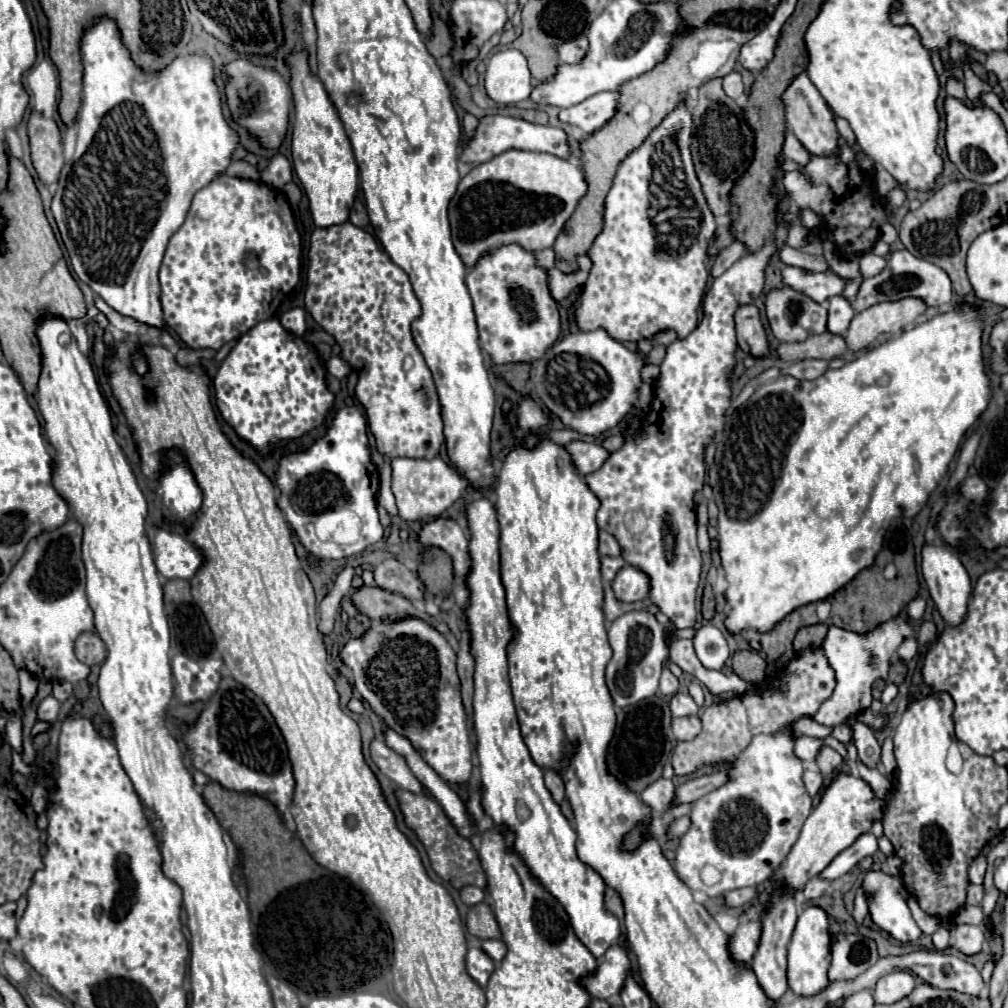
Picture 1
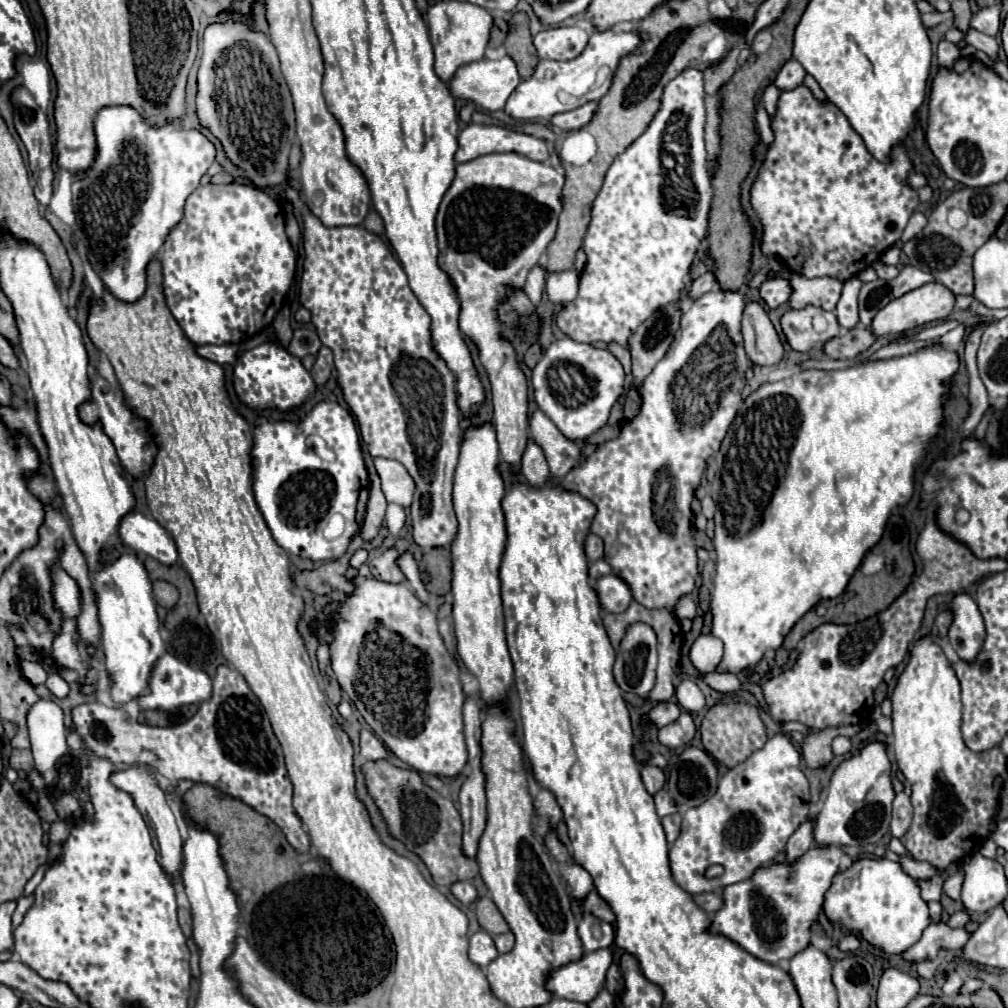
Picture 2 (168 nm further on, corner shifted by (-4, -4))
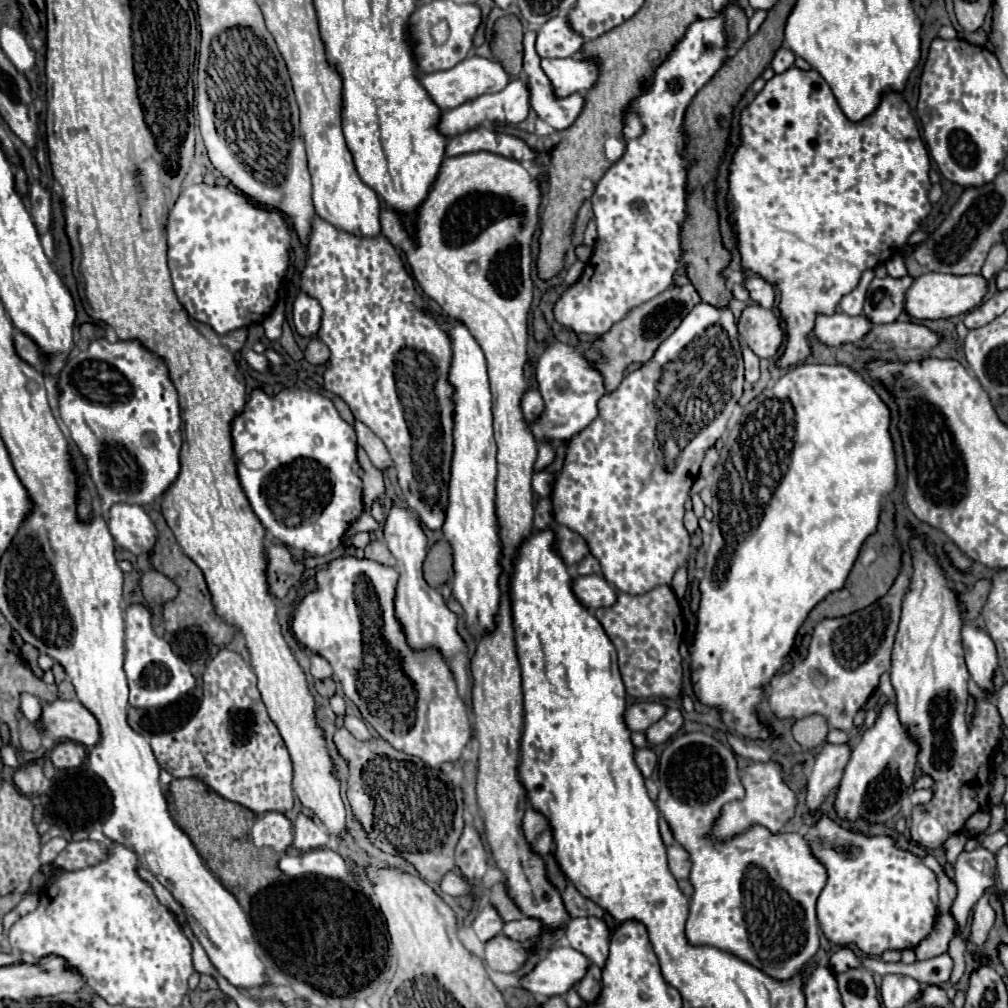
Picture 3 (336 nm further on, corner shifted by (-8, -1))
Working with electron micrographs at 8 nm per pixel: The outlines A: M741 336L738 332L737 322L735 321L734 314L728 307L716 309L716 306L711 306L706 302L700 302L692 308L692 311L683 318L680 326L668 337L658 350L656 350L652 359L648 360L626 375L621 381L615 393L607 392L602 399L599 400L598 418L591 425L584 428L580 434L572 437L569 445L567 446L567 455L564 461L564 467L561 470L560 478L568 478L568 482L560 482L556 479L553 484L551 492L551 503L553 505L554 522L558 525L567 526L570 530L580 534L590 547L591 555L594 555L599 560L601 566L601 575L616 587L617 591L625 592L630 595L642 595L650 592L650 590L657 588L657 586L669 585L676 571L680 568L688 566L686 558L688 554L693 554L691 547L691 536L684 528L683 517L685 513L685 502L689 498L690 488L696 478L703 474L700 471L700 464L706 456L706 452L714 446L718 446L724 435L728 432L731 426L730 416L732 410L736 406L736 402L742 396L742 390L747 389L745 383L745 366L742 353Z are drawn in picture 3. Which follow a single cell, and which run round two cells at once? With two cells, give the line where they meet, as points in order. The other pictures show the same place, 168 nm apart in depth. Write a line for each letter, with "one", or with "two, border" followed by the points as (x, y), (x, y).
A: one

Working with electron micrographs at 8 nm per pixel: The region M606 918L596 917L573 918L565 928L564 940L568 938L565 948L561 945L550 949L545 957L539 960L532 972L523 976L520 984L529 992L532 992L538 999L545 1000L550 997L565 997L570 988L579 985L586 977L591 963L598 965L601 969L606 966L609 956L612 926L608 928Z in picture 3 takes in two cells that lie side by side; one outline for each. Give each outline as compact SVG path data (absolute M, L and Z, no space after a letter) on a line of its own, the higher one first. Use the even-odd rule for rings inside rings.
M573 918L565 928L564 940L567 946L586 955L590 962L601 969L606 966L609 956L612 926L608 928L606 918Z
M567 945L550 949L520 984L538 999L565 997L570 988L579 985L590 969L590 959Z

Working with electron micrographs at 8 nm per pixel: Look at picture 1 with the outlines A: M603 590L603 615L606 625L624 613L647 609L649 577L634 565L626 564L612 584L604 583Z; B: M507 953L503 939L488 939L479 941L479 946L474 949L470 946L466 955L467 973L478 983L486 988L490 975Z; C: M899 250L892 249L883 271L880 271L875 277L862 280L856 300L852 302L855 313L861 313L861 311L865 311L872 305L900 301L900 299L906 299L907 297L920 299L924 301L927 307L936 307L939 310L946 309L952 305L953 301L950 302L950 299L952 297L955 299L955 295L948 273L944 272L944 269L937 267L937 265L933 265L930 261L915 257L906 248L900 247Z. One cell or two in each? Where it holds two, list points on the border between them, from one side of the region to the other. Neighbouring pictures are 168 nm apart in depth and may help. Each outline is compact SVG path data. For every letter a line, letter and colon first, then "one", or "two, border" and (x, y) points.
A: two, border (611, 584), (613, 593), (619, 600), (633, 602), (645, 599), (647, 601)
B: two, border (478, 946), (487, 955), (495, 965)
C: one

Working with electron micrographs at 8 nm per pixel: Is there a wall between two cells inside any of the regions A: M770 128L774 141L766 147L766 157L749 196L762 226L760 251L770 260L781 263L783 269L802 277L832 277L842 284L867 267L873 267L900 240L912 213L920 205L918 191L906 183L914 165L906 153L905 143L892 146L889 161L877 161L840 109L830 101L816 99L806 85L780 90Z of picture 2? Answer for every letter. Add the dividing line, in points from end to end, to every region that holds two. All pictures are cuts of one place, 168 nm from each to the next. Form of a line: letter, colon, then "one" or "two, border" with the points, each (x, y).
A: one

